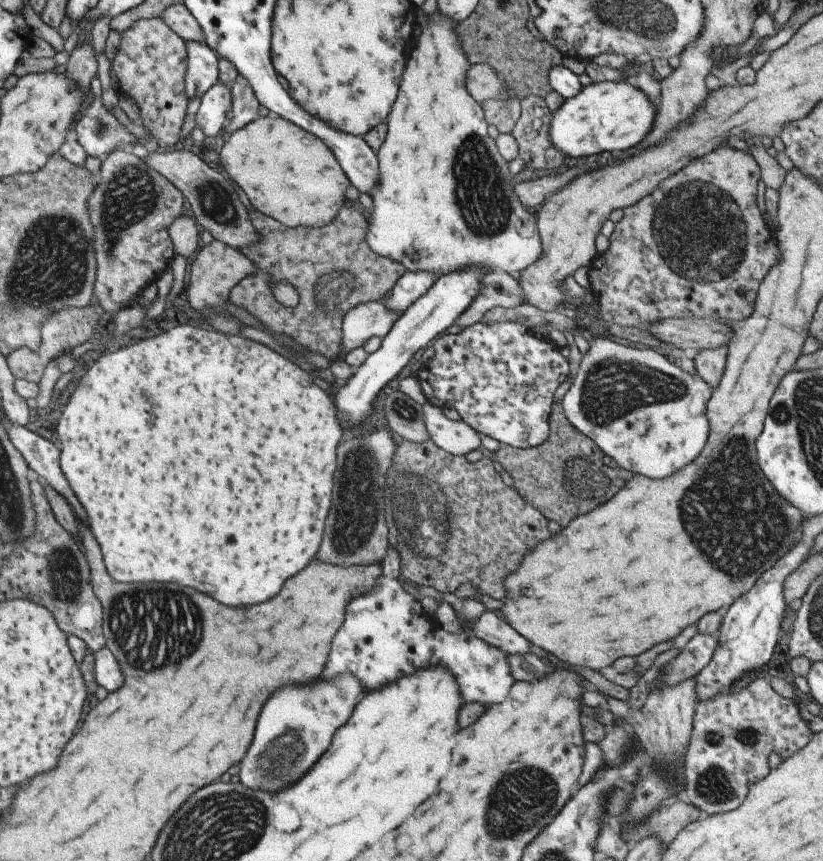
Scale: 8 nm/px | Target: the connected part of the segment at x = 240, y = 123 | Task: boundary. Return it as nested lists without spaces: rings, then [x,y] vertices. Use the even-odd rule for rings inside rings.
[[[238,75],[231,85],[232,92],[232,118],[230,124],[223,128],[224,132],[231,135],[234,131],[244,128],[249,122],[256,120],[260,103],[252,86],[248,84],[248,80],[244,76]]]

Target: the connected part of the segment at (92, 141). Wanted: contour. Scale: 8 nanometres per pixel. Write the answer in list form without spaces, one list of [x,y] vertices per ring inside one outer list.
[[[95,76],[94,80],[90,82],[90,92],[94,94],[94,100],[88,107],[88,110],[80,116],[75,124],[73,135],[80,143],[80,146],[86,151],[88,156],[103,159],[107,154],[115,151],[118,148],[129,149],[132,144],[138,143],[138,138],[134,134],[130,134],[128,130],[111,112],[104,108],[102,103],[102,86],[99,77]]]

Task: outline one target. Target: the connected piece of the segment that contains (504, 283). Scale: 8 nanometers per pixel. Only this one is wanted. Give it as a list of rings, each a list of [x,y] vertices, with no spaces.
[[[489,271],[480,280],[482,288],[480,294],[472,300],[472,304],[456,319],[458,328],[476,324],[483,320],[483,316],[496,306],[500,308],[514,308],[520,304],[526,304],[524,292],[520,288],[519,281],[510,273],[504,271]]]

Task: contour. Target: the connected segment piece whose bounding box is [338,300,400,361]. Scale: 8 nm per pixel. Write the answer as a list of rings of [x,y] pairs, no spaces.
[[[384,300],[355,306],[344,316],[342,348],[338,360],[345,360],[346,354],[361,347],[372,337],[383,339],[398,318],[400,314],[388,310]]]

